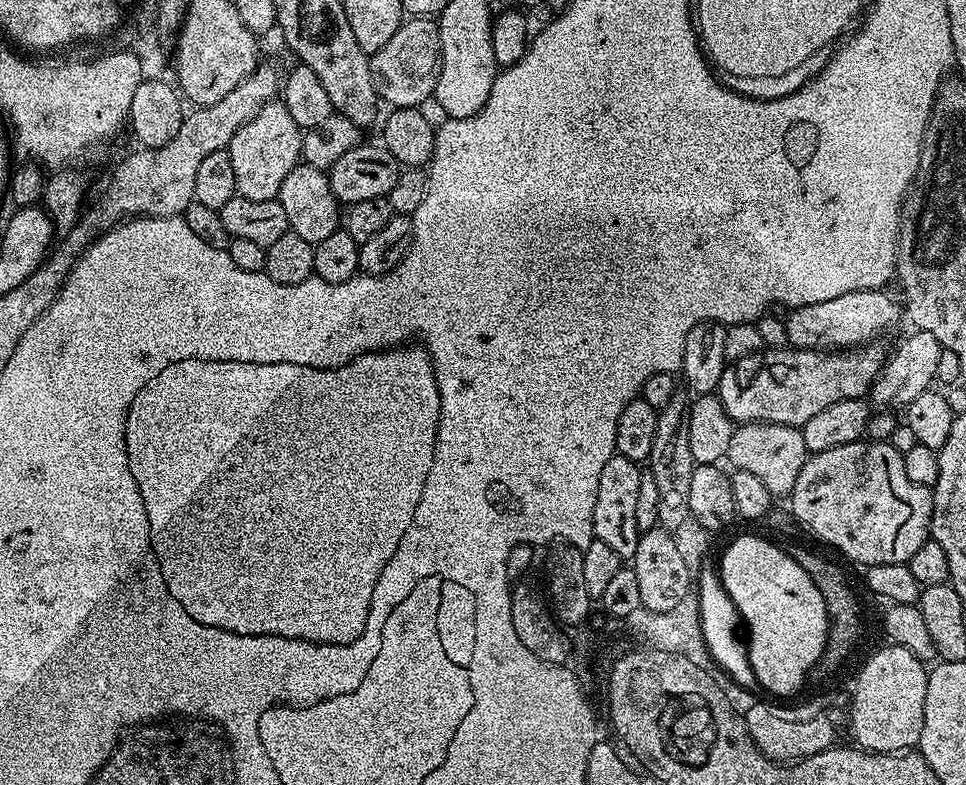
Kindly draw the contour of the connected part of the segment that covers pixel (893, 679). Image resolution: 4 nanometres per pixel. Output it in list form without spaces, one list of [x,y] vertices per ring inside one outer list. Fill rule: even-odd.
[[[887,646],[880,648],[860,668],[856,676],[856,689],[852,692],[852,710],[846,714],[846,728],[852,731],[855,747],[866,752],[903,754],[915,749],[920,742],[924,707],[926,706],[926,682],[928,672],[925,665],[910,650]]]

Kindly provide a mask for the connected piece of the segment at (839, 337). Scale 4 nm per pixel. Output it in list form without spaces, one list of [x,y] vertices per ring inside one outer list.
[[[875,288],[874,290],[858,290],[857,292],[851,292],[850,294],[842,294],[842,298],[829,298],[827,302],[814,302],[813,304],[807,304],[801,308],[793,308],[787,313],[786,319],[784,320],[786,334],[788,335],[788,343],[791,347],[794,348],[814,348],[817,350],[851,350],[854,348],[859,348],[861,346],[868,346],[873,343],[872,340],[875,336],[880,336],[883,332],[888,332],[896,323],[899,322],[900,316],[902,320],[902,308],[898,303],[897,297],[896,300],[892,296],[887,296],[887,291]]]

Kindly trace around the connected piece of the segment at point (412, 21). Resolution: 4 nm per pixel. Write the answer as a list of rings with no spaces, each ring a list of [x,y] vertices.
[[[408,18],[377,53],[370,56],[374,90],[381,101],[395,108],[420,108],[433,99],[440,73],[440,26],[432,18]]]

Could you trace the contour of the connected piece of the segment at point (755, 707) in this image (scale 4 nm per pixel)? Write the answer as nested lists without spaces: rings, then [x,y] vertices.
[[[753,702],[750,710],[743,713],[744,725],[748,727],[750,738],[758,746],[758,750],[768,759],[777,762],[799,762],[807,760],[809,756],[816,756],[819,752],[833,747],[837,743],[836,735],[842,732],[842,710],[836,704],[820,704],[815,708],[812,704],[796,704],[791,708],[788,702],[772,702],[776,704],[760,704]]]

